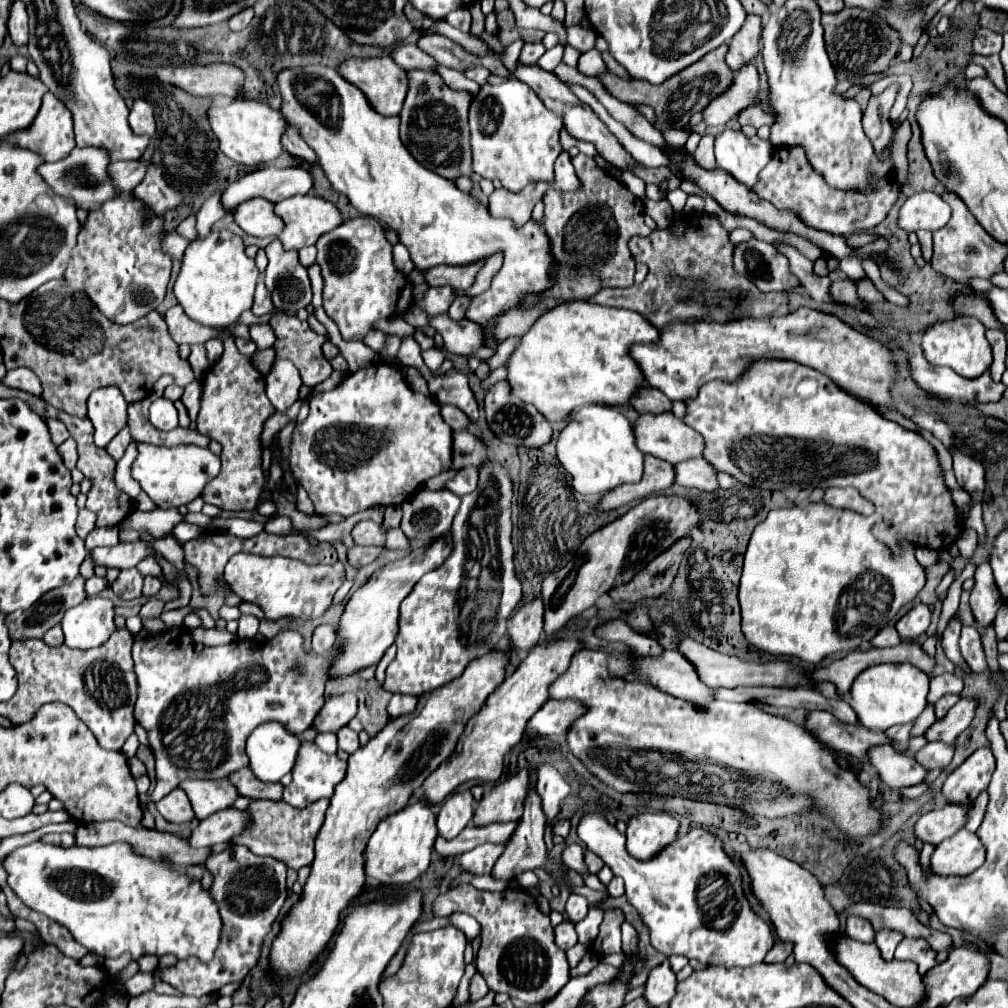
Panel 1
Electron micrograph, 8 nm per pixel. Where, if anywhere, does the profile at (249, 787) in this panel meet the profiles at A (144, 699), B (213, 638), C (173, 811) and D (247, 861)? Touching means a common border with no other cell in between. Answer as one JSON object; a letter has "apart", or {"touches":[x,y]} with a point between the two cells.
{"A":{"touches":[237,771]},"B":"apart","C":"apart","D":"apart"}

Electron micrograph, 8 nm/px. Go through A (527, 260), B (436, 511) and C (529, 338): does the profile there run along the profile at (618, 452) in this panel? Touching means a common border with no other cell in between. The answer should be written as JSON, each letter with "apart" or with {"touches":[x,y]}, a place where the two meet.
{"A":"apart","B":"apart","C":{"touches":[594,404]}}

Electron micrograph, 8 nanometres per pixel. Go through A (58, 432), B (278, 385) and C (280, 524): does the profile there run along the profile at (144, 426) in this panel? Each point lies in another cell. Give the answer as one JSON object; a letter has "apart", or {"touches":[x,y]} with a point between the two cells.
{"A":"apart","B":"apart","C":"apart"}

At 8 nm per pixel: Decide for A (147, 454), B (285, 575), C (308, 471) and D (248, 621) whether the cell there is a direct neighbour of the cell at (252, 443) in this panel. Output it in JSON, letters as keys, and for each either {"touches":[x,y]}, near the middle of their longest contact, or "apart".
{"A":{"touches":[214,477]},"B":"apart","C":"apart","D":"apart"}

